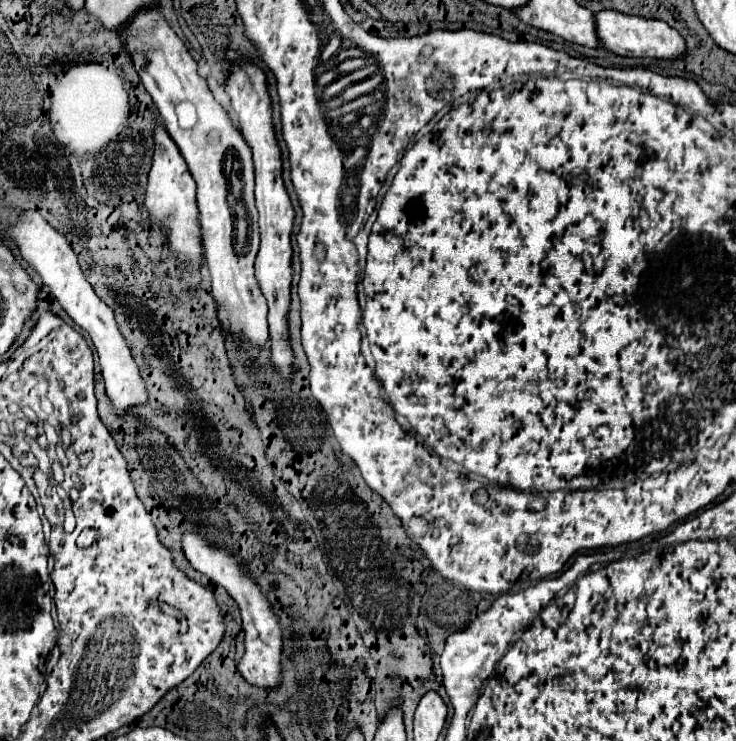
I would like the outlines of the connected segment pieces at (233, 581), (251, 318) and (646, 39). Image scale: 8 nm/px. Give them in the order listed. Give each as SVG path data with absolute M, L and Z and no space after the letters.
M192 531L184 533L182 549L184 549L186 559L192 563L192 567L196 571L204 573L214 583L220 583L234 597L234 601L240 605L242 625L244 625L244 633L246 633L246 639L244 639L246 641L246 653L242 657L242 661L240 661L238 669L244 675L244 679L248 683L252 683L252 685L258 685L258 687L274 687L274 685L278 685L278 679L280 679L282 633L280 633L278 617L274 615L274 611L272 611L270 603L266 601L266 597L260 593L258 585L240 567L240 561L236 557L226 555L226 551L222 551L222 549L210 547L200 535L196 535Z
M142 15L134 25L138 43L150 47L146 55L138 55L134 67L198 185L204 255L212 275L218 319L234 341L248 341L256 351L262 351L268 341L268 305L254 279L254 257L260 239L258 211L254 207L252 151L226 109L214 99L206 79L198 75L198 63L188 53L184 41L170 29L164 17Z
M604 9L594 15L596 37L602 49L624 57L658 57L676 59L684 55L684 39L668 23L658 19L646 19L638 15L624 15L614 9Z

